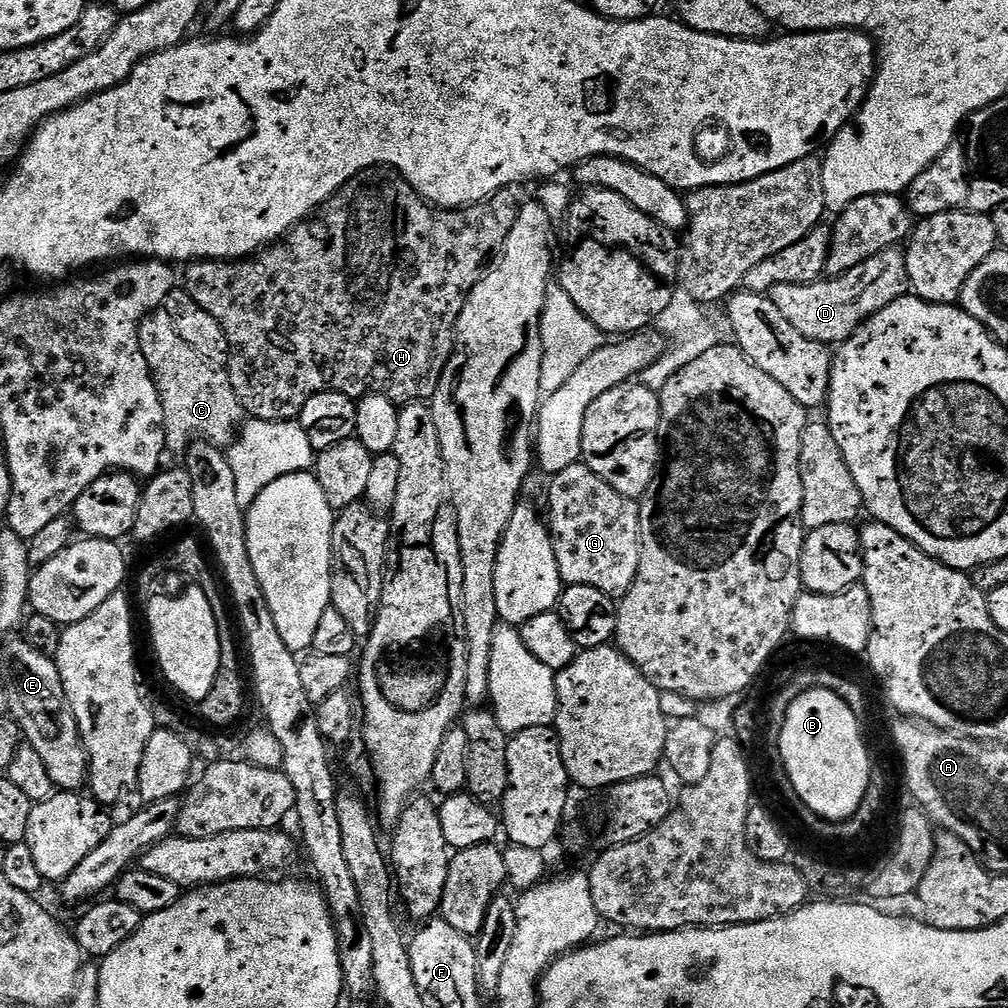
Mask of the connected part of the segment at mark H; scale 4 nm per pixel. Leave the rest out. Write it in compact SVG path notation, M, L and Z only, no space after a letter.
M381 166L368 168L360 172L346 186L342 186L319 210L297 224L283 240L265 247L255 258L243 260L197 260L189 263L182 272L182 287L191 294L194 302L206 310L213 318L222 322L226 338L230 338L232 357L228 360L226 371L232 380L234 390L240 399L240 405L249 417L257 420L291 420L299 417L302 406L314 398L314 394L323 392L341 392L351 400L359 401L366 396L385 396L391 404L403 406L417 402L431 401L438 390L438 382L452 357L452 347L456 345L456 323L462 314L466 298L478 286L490 261L499 257L504 243L514 230L518 211L518 200L511 191L495 192L487 200L471 204L465 208L438 208L423 200L414 186L394 168Z

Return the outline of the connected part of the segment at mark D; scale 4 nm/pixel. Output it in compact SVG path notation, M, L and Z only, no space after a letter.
M900 246L887 248L841 276L821 278L812 284L774 286L770 299L774 306L778 306L782 318L786 318L786 322L790 322L798 334L806 334L806 338L819 344L839 346L850 339L871 316L878 314L878 310L909 295L904 253L905 249Z

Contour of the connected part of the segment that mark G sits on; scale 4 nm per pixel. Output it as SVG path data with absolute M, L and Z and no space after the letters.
M581 462L551 477L546 523L565 585L594 586L613 598L623 597L636 580L642 562L642 518L633 497L618 494L610 482L598 478Z

